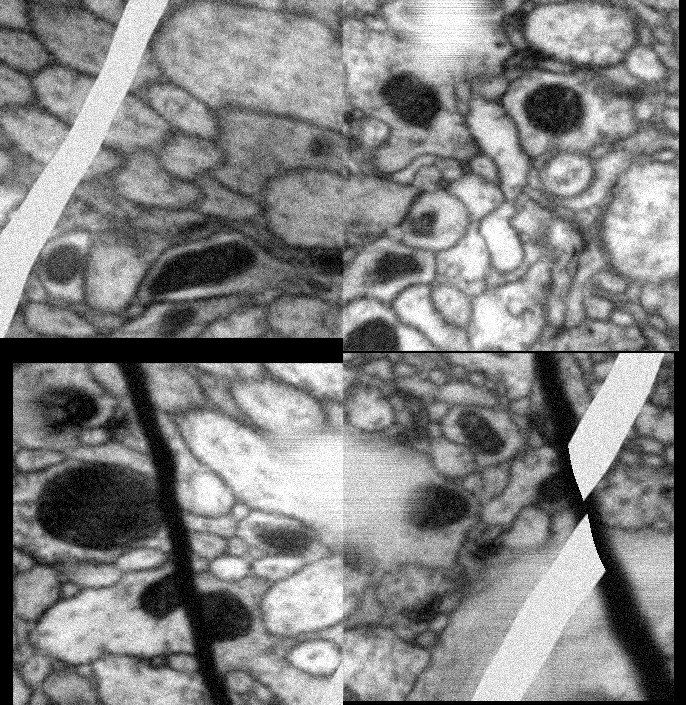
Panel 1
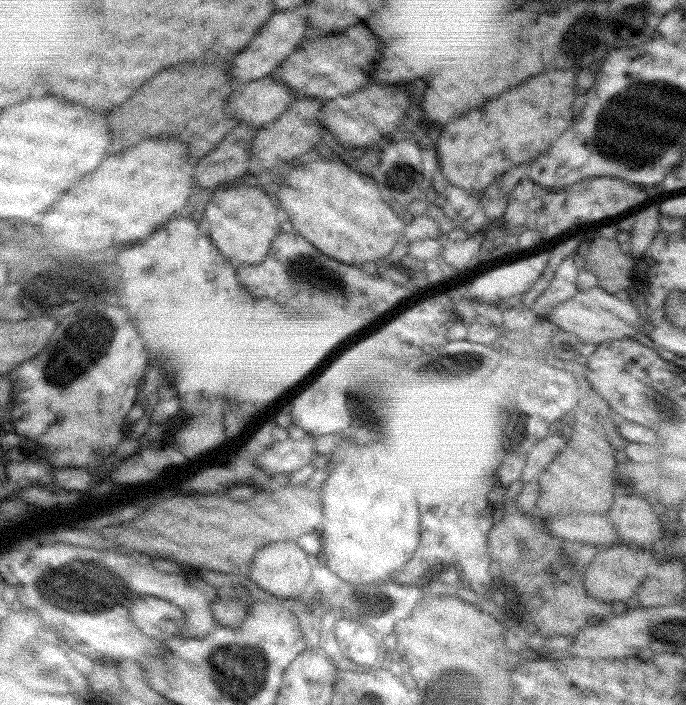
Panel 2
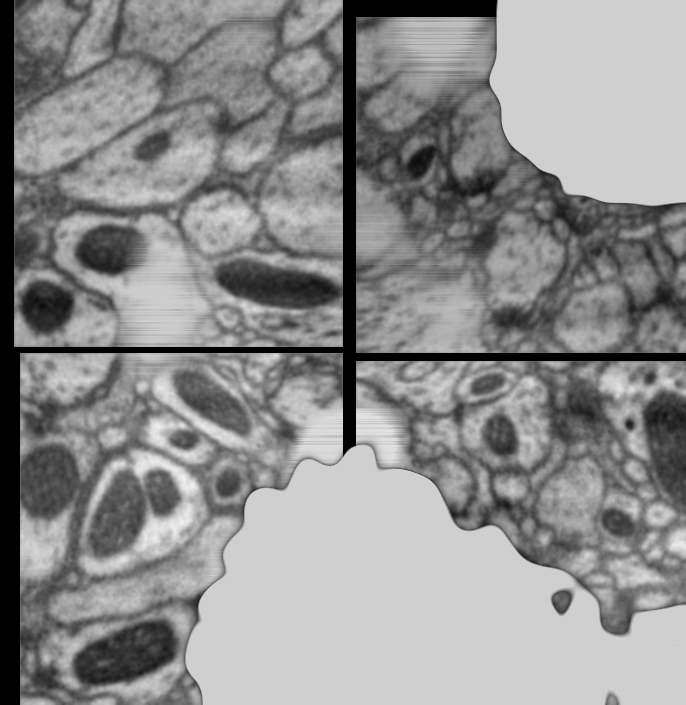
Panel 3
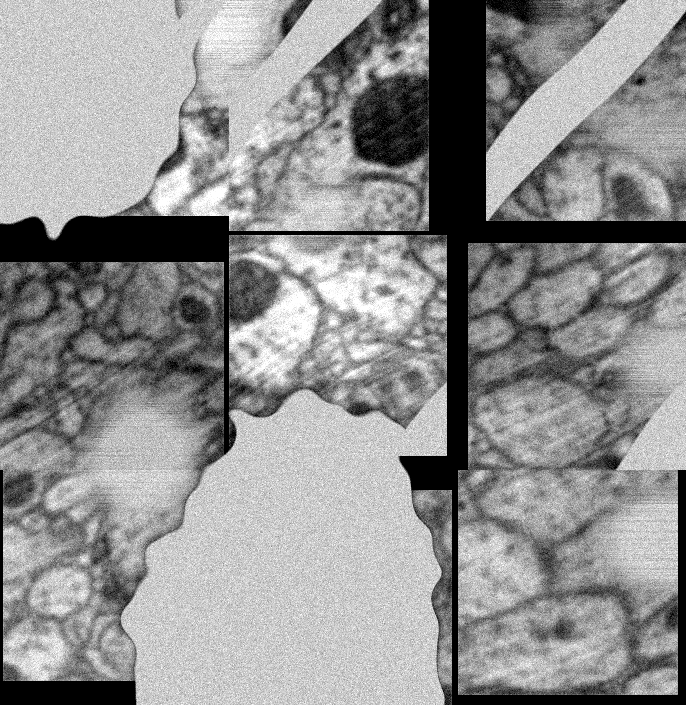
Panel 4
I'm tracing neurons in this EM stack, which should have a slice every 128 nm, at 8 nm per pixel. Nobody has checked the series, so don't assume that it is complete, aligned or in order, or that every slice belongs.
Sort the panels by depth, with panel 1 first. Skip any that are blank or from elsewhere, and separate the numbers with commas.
1, 2, 4, 3

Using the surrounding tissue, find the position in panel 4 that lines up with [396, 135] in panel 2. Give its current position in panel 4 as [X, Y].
[604, 353]

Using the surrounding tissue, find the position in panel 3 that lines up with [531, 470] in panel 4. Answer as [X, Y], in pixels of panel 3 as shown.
[136, 15]

